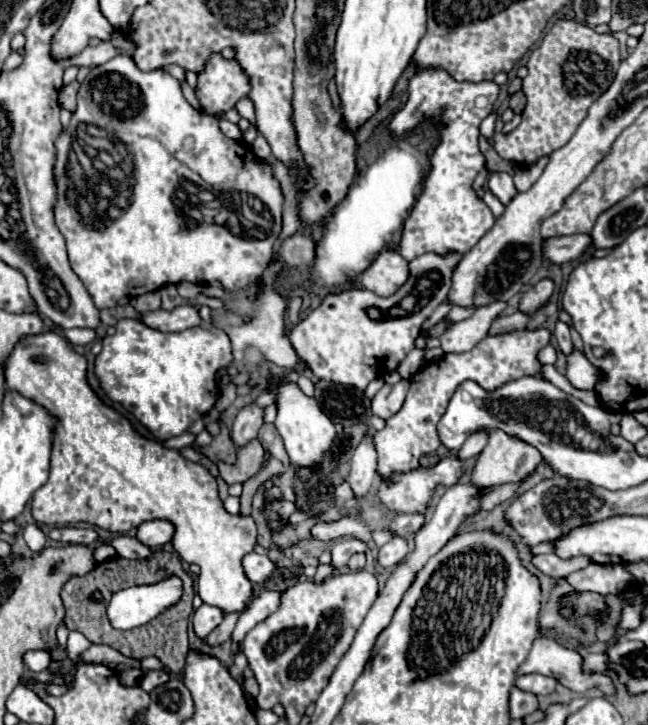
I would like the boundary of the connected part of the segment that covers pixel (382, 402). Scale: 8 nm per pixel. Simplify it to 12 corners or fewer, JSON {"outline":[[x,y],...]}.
{"outline":[[408,380],[384,384],[372,398],[372,412],[394,416],[406,398]]}

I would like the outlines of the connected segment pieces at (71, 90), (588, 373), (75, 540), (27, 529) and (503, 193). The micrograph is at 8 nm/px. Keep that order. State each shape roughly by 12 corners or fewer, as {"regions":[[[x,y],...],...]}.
{"regions":[[[78,82],[62,88],[60,106],[76,110]],[[578,348],[566,356],[566,378],[578,390],[592,390],[598,372]],[[52,528],[50,538],[66,544],[96,544],[90,528]],[[37,524],[23,527],[22,535],[32,551],[45,547],[46,536]],[[494,172],[488,190],[502,204],[518,194],[512,176]]]}

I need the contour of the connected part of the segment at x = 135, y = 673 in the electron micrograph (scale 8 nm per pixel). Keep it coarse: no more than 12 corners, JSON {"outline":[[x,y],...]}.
{"outline":[[129,668],[119,674],[125,686],[140,683],[143,672]]}

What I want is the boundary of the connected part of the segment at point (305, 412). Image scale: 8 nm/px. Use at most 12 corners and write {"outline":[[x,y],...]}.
{"outline":[[286,376],[268,378],[274,426],[296,466],[316,464],[334,424]]}

